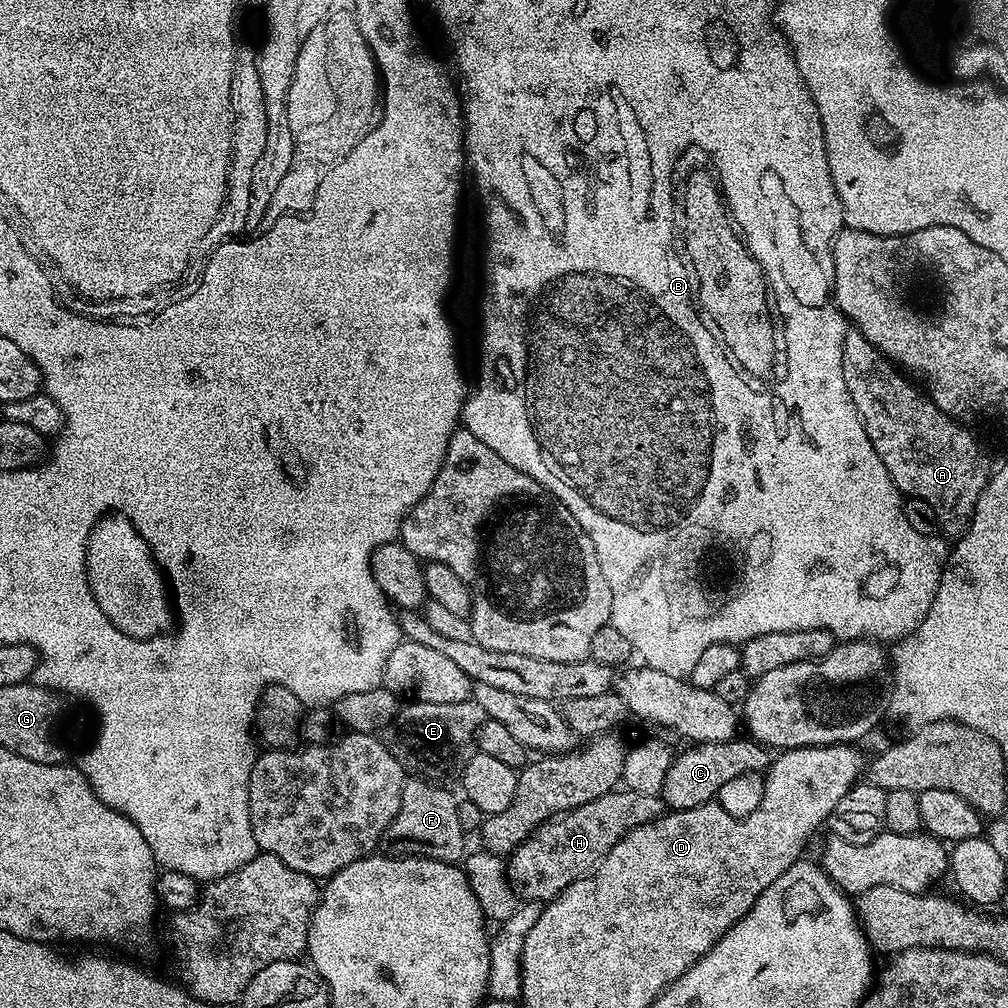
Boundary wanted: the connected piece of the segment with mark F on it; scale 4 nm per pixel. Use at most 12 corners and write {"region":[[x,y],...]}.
{"region":[[405,779],[379,847],[459,865],[466,834],[447,787]]}

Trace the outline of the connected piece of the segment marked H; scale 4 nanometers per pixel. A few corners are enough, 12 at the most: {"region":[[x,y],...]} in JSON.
{"region":[[620,788],[537,827],[509,855],[521,899],[550,901],[663,815]]}

